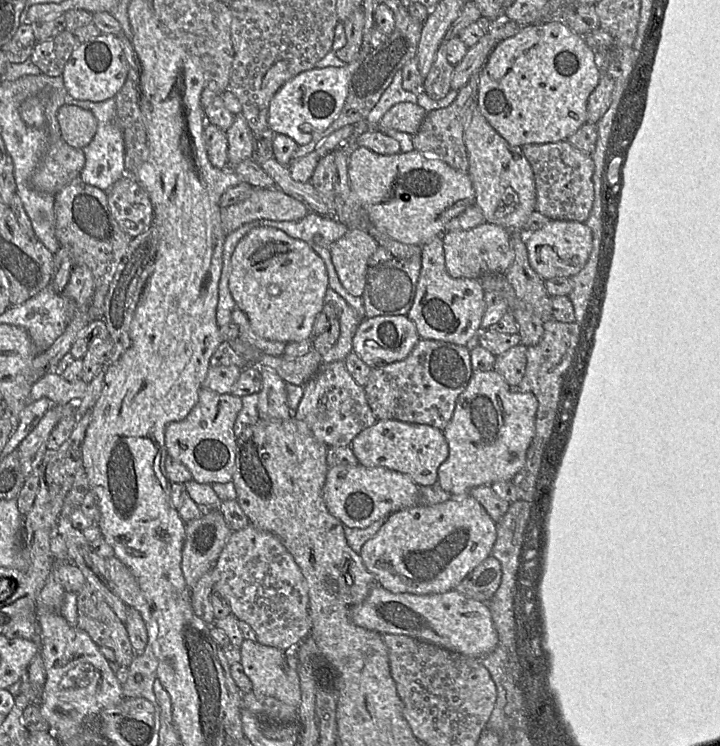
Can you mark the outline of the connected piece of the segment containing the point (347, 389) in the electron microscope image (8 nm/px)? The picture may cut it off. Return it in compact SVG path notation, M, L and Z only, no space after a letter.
M333 361L320 366L304 384L303 397L293 416L305 422L313 435L329 448L349 446L360 432L378 421L368 404L364 386L354 380L345 361Z

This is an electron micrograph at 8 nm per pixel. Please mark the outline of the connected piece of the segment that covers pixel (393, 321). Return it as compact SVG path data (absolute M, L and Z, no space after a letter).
M407 315L364 318L355 332L352 351L375 368L407 358L419 340L416 326Z

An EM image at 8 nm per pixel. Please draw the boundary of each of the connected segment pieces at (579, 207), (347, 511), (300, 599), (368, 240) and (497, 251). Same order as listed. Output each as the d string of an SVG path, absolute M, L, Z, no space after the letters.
M567 140L544 144L527 144L521 147L529 161L535 179L535 210L550 220L585 222L594 202L593 173L595 164L587 155Z
M357 464L354 466L339 465L339 466L333 467L333 468L329 468L329 471L328 471L328 474L326 477L326 481L325 481L325 485L324 485L324 489L323 489L323 496L324 496L324 500L325 500L325 503L326 503L326 506L328 508L329 512L334 517L336 517L338 520L340 520L341 523L345 527L357 528L357 529L365 529L365 528L369 527L370 525L372 525L373 523L375 523L379 520L382 520L382 519L386 519L392 513L401 511L403 509L407 509L407 508L414 507L414 506L431 506L431 505L419 505L419 486L413 481L413 479L409 475L387 469L385 467L369 468L369 467L365 467L361 464Z
M249 525L232 533L214 566L213 588L229 604L231 614L252 627L261 645L298 649L310 633L306 580L281 540L268 531Z
M350 230L329 247L331 262L344 289L353 296L364 292L369 260L378 244L367 231Z
M484 223L462 231L446 231L443 239L445 267L454 278L480 279L489 274L505 274L513 261L512 232L505 227Z

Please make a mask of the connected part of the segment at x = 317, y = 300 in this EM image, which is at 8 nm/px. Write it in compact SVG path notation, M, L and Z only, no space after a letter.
M257 226L253 228L241 241L237 244L231 260L230 272L228 277L228 288L235 301L236 308L245 313L249 320L250 329L253 333L263 339L283 343L298 343L303 340L313 338L313 324L316 316L322 312L324 305L324 297L329 289L328 273L325 262L317 254L317 252L305 241L293 238L282 230L268 226Z

